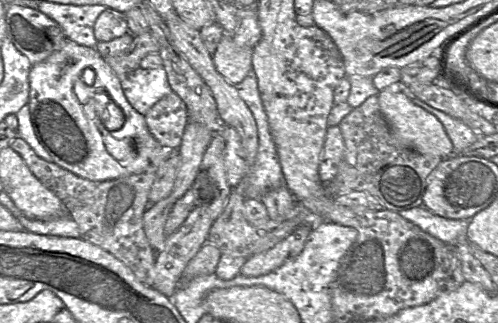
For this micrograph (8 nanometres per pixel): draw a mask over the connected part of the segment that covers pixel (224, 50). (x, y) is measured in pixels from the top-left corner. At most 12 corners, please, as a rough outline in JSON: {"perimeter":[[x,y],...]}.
{"perimeter":[[221,39],[212,60],[237,86],[252,70],[252,48]]}

